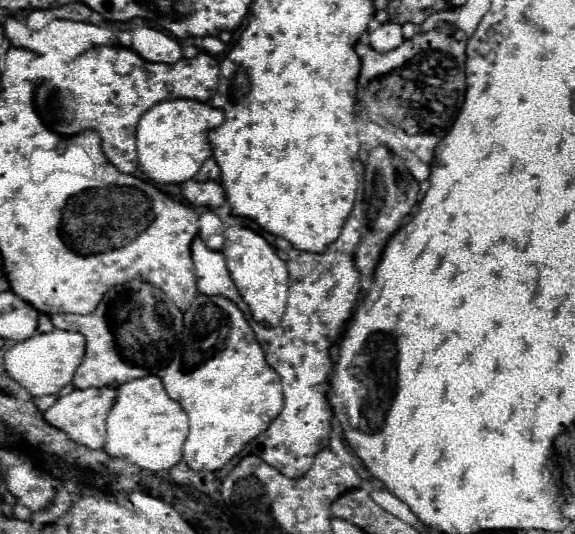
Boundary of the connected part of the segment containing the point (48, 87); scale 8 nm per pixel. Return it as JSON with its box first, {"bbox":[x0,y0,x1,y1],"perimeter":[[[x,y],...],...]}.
{"bbox":[33,46,220,174],"perimeter":[[[95,46],[79,60],[79,82],[73,90],[57,90],[49,80],[41,80],[35,86],[33,104],[43,126],[57,136],[73,136],[85,130],[97,130],[103,138],[107,160],[121,172],[133,174],[137,170],[135,152],[135,128],[143,112],[155,106],[159,100],[187,98],[209,102],[217,88],[220,66],[214,57],[201,52],[193,60],[179,60],[177,64],[157,64],[143,60],[137,52],[119,46]]]}

